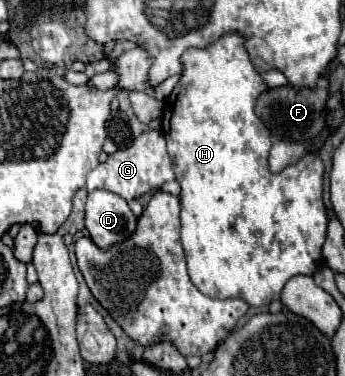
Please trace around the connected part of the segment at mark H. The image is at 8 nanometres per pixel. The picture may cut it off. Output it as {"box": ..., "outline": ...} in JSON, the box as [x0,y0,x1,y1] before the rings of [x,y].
{"box":[162,32,326,306],"outline":[[[228,32],[224,36],[220,36],[216,42],[212,42],[206,48],[188,48],[182,54],[182,74],[180,80],[174,88],[176,92],[176,100],[172,104],[172,114],[170,120],[162,126],[162,134],[166,138],[168,144],[168,154],[172,156],[172,164],[174,164],[174,172],[176,172],[176,180],[182,186],[180,192],[180,218],[182,218],[182,246],[186,252],[186,262],[188,262],[188,274],[190,280],[194,282],[194,286],[210,296],[210,298],[242,298],[246,300],[250,306],[264,306],[270,304],[274,300],[280,300],[280,292],[282,286],[298,274],[310,276],[314,274],[314,270],[320,266],[320,256],[322,256],[322,244],[326,238],[326,206],[324,206],[324,190],[322,190],[322,176],[324,176],[324,164],[320,160],[320,156],[316,154],[306,154],[302,156],[296,164],[286,166],[282,172],[272,174],[268,170],[268,152],[270,152],[270,132],[266,130],[266,126],[262,124],[262,120],[254,114],[254,106],[256,106],[256,98],[268,88],[266,82],[262,80],[260,72],[256,72],[256,68],[250,62],[250,56],[244,48],[246,38],[238,32]]]}

